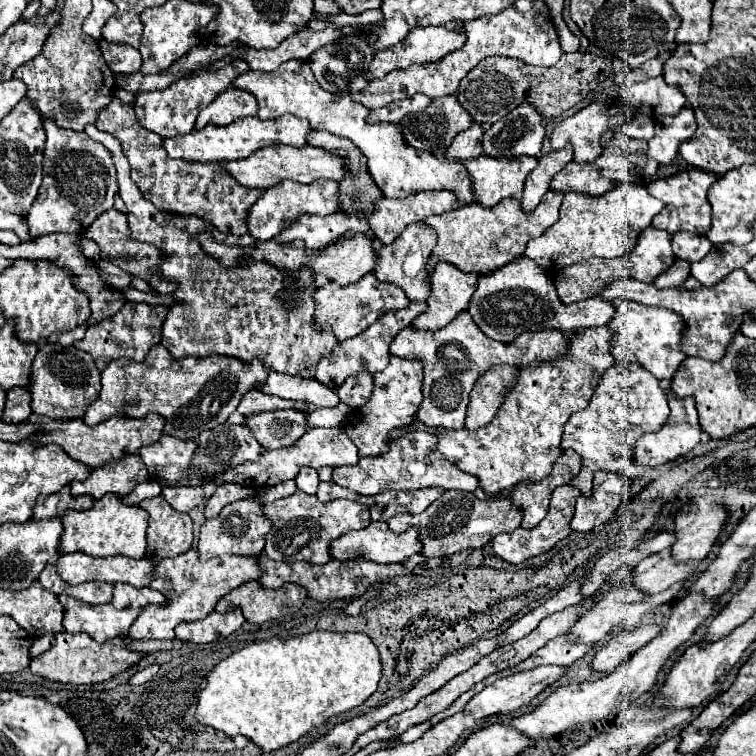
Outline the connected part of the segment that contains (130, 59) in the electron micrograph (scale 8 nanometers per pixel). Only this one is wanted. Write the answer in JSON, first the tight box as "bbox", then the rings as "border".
{"bbox":[101,44,141,72],"border":[[[101,44],[103,58],[107,66],[117,72],[137,72],[141,68],[141,54],[131,46],[117,46],[117,44]]]}

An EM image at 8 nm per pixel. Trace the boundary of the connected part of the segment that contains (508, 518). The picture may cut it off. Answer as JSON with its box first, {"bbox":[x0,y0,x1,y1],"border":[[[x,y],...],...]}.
{"bbox":[387,490,523,556],"border":[[[445,490],[441,498],[437,498],[425,512],[421,514],[399,514],[393,516],[387,524],[393,532],[403,532],[409,526],[419,528],[419,542],[423,544],[421,554],[425,556],[451,556],[455,552],[467,548],[483,548],[501,532],[513,532],[523,518],[519,518],[519,510],[511,506],[511,498],[495,498],[495,500],[479,500],[471,492],[463,490]]]}

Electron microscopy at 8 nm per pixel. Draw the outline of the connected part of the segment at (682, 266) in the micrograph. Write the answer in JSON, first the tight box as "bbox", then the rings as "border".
{"bbox":[655,260,689,288],"border":[[[675,260],[671,264],[671,268],[667,268],[663,274],[659,274],[659,278],[655,278],[655,286],[659,288],[679,288],[683,286],[685,278],[689,276],[689,262],[683,262],[683,260]]]}

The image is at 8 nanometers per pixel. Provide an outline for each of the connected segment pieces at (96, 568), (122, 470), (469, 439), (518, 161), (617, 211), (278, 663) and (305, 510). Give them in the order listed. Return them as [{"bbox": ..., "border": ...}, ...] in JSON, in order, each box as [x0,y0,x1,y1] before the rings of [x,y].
[{"bbox":[53,554,151,588],"border":[[[59,554],[53,562],[57,574],[67,584],[81,584],[91,580],[101,582],[127,582],[135,588],[143,588],[151,582],[151,562],[149,560],[131,560],[123,556],[115,558],[91,558],[89,554]]]},{"bbox":[71,454,149,498],"border":[[[129,454],[121,460],[95,468],[83,482],[71,482],[71,494],[89,494],[93,498],[101,498],[107,492],[115,492],[119,496],[127,496],[135,484],[145,480],[149,480],[145,462],[139,454]]]},{"bbox":[435,326,615,496],"border":[[[607,326],[573,332],[569,338],[567,354],[563,354],[563,358],[555,358],[551,362],[535,362],[535,366],[519,368],[517,382],[503,394],[503,402],[497,410],[497,416],[487,426],[479,430],[469,430],[469,428],[443,430],[443,426],[437,426],[435,430],[439,432],[437,436],[439,452],[459,470],[477,476],[479,486],[491,496],[495,496],[497,492],[509,486],[517,486],[523,480],[533,480],[533,482],[543,480],[547,474],[551,474],[553,464],[563,454],[561,434],[563,434],[565,422],[573,412],[587,408],[603,372],[615,364],[611,356],[609,340],[611,340],[611,330],[607,330]]]},{"bbox":[459,154,537,206],"border":[[[481,154],[479,158],[469,158],[467,162],[459,162],[465,166],[471,178],[471,188],[481,206],[495,206],[503,198],[521,198],[523,196],[523,184],[527,174],[537,166],[537,158],[531,156],[517,156],[517,158],[493,158],[487,154]]]},{"bbox":[525,184,663,270],"border":[[[621,184],[599,198],[591,198],[591,194],[567,192],[559,210],[559,220],[549,226],[539,238],[533,238],[525,256],[537,262],[545,270],[561,270],[563,266],[589,260],[593,256],[599,258],[617,258],[627,254],[633,246],[641,230],[651,226],[655,214],[663,210],[663,202],[653,198],[643,184]]]},{"bbox":[195,632,381,752],"border":[[[307,632],[295,638],[271,638],[253,642],[221,660],[209,674],[207,686],[199,692],[195,718],[227,736],[243,734],[265,752],[277,750],[299,740],[311,728],[321,726],[327,718],[361,706],[375,690],[381,678],[379,652],[371,638],[361,632]]]},{"bbox":[263,490,371,564],"border":[[[297,490],[291,498],[279,498],[271,504],[263,506],[263,512],[273,522],[271,532],[265,538],[265,554],[271,560],[295,562],[307,560],[313,564],[327,564],[331,560],[329,548],[331,542],[343,536],[349,530],[361,530],[371,522],[367,506],[351,500],[331,500],[327,504],[319,502],[315,496]]]}]

